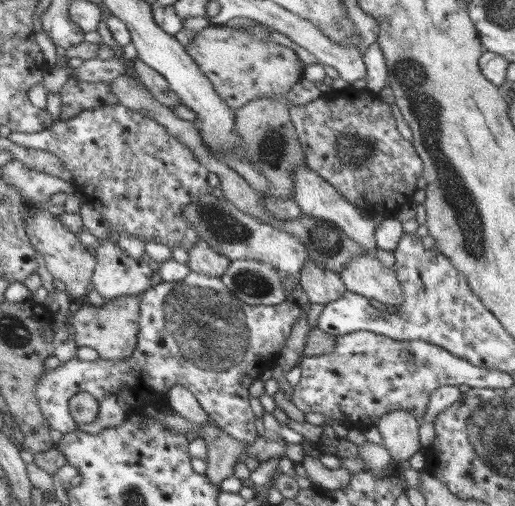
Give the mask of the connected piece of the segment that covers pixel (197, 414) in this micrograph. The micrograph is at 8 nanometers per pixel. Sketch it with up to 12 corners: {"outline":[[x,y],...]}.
{"outline":[[185,386],[164,392],[173,412],[196,425],[211,417]]}

